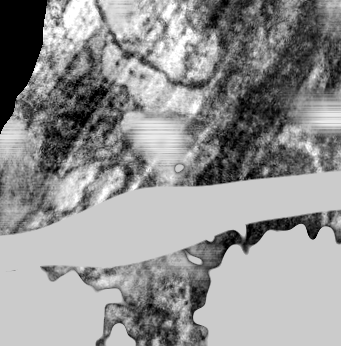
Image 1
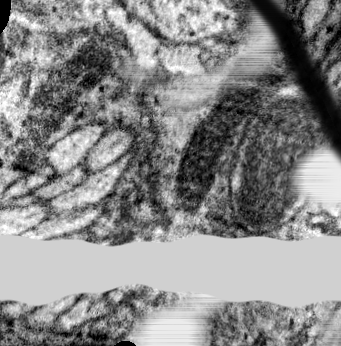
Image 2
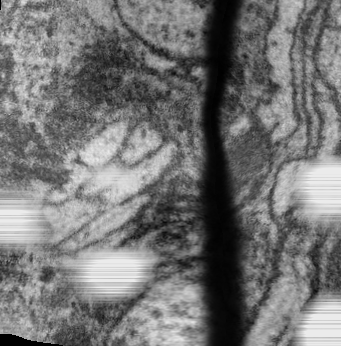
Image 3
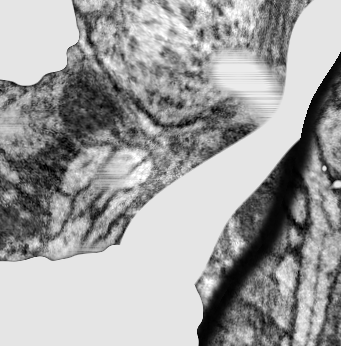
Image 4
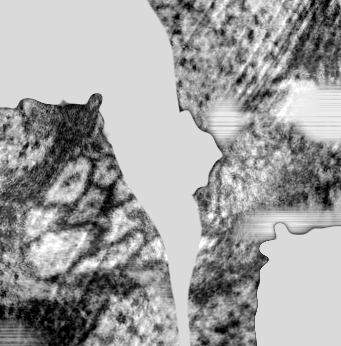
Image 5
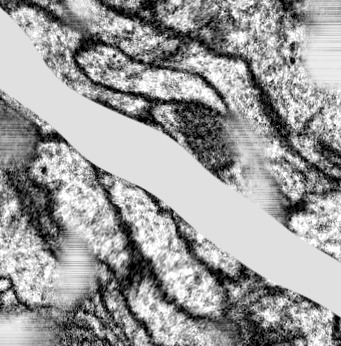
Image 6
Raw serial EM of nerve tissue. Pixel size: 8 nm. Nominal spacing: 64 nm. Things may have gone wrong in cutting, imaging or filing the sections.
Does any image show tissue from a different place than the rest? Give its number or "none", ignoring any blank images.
6

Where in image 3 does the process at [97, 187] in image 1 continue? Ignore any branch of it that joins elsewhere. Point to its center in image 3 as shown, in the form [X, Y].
[145, 139]

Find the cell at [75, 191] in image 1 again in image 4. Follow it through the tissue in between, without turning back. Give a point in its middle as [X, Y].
[86, 166]

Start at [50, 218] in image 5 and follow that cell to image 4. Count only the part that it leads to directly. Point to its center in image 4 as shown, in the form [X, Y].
[60, 209]

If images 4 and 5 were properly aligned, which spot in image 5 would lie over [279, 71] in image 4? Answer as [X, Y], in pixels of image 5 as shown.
[305, 66]

